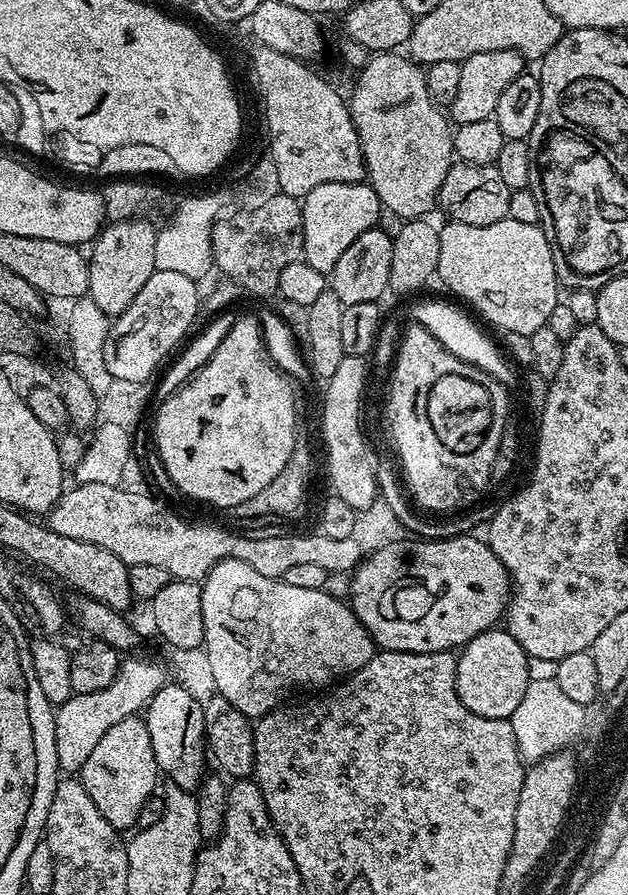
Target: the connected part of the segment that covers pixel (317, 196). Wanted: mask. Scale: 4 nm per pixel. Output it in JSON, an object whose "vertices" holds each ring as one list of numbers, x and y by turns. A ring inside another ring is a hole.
{"vertices":[[326,182,317,185,302,199,302,234,304,255,302,259,314,270,331,274,338,258,366,230,381,223,382,205,378,194,367,182]]}

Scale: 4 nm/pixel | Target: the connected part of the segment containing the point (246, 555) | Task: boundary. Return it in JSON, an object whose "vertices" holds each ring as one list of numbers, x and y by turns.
{"vertices":[[96,482,79,484,69,487,60,496,60,500,47,513,46,523,58,534,66,534,66,538,78,538,78,542,94,542,94,546,102,546,102,550,110,550,122,562,129,566,141,564,142,566,162,566,169,577,174,580,203,581,210,574,210,570,223,560,237,560,246,562,253,570,258,570,271,580,284,577,293,566,301,563,313,563,329,572,342,571,351,573,359,567,363,559,362,549,352,538,334,539,326,538,319,532,313,534,284,534,282,536,239,536,236,532,227,532,216,524,191,524,180,516,175,516,164,504,159,504,155,495,144,492,127,492,124,486,99,485]]}

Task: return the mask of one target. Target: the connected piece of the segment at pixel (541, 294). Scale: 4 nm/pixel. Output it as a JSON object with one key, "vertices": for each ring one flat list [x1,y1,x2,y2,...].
{"vertices":[[511,218,490,226,472,226,453,222,446,224,445,228,439,229,440,249,436,276,457,296,455,297,457,301,467,305,481,321,489,320,494,327,500,328,501,333,514,331,516,334,531,336,534,330,545,327,551,321,548,319,556,308,556,299,559,298,561,289,558,287,554,270,552,243,540,224,527,224]]}

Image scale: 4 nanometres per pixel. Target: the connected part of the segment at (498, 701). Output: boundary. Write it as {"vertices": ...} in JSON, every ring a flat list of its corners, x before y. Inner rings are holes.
{"vertices":[[497,626,478,634,461,647,456,656,456,689,458,698,462,698,462,706,466,706,466,710,474,714,482,714,482,718,509,719,522,701,529,684,528,664,530,665,530,658,522,650,522,646,518,646,518,642,514,642,514,638,503,627]]}

